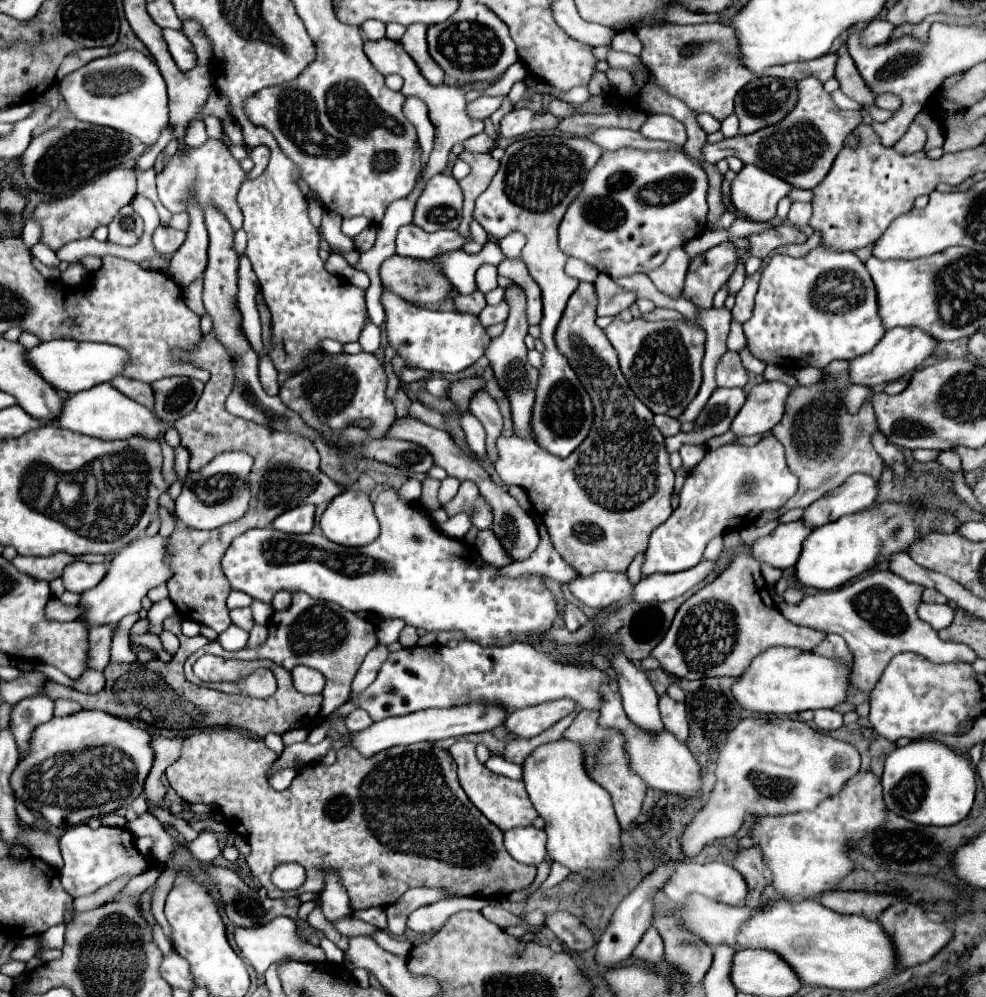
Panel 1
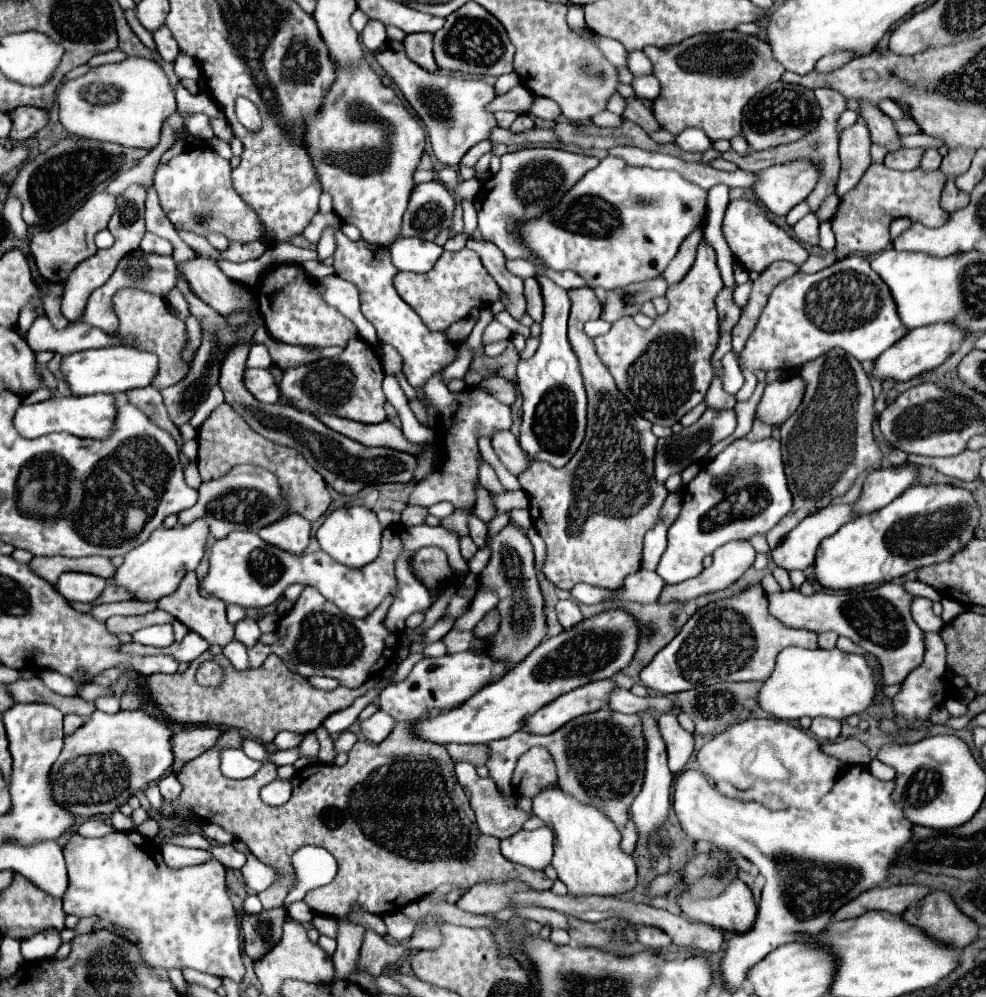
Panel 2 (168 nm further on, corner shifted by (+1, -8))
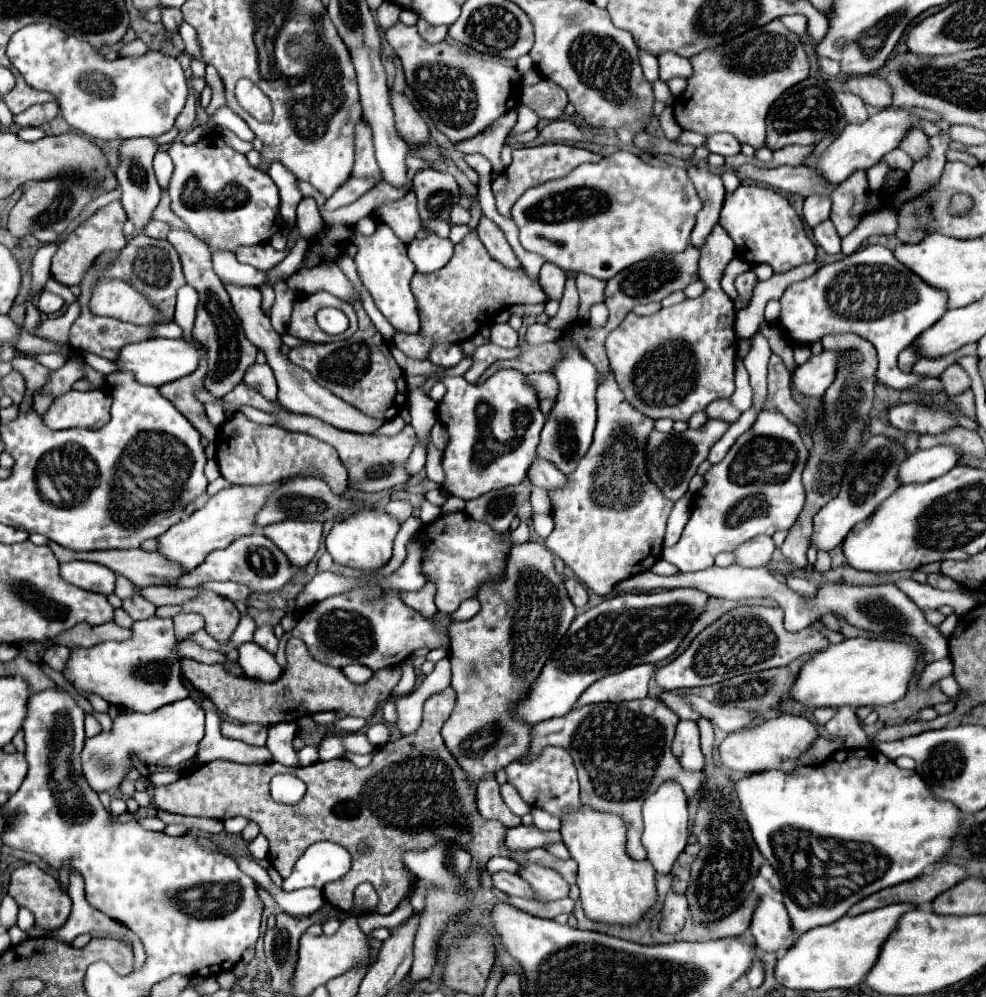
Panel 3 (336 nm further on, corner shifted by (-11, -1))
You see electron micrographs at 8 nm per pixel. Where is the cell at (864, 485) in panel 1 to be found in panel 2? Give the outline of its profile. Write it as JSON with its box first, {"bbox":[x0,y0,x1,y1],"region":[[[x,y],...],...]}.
{"bbox":[851,466,917,518],"region":[[[909,466],[881,468],[871,472],[863,484],[861,496],[857,498],[857,502],[851,504],[851,508],[855,508],[855,518],[877,512],[879,508],[887,506],[901,492],[905,492],[915,480],[917,472]]]}

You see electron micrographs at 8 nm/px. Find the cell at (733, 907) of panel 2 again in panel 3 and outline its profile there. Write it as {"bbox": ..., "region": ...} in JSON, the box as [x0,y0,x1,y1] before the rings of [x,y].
{"bbox":[751,897,797,953],"region":[[[761,897],[753,913],[751,933],[757,941],[757,947],[765,953],[777,953],[781,949],[791,949],[797,937],[791,933],[791,919],[783,903],[777,903],[771,897]]]}

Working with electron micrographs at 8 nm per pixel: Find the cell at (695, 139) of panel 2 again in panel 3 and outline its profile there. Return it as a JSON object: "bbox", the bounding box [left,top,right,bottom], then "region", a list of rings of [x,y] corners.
{"bbox":[707,133,741,157],"region":[[[715,133],[707,139],[707,149],[711,153],[719,153],[723,157],[729,157],[729,155],[741,153],[741,143],[735,137],[731,137],[729,133]]]}

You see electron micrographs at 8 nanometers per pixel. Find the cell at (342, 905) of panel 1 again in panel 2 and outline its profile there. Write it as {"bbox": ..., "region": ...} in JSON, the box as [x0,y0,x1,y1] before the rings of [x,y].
{"bbox":[333,916,365,980],"region":[[[347,916],[335,920],[337,920],[337,938],[335,938],[337,950],[333,954],[333,964],[335,964],[335,978],[343,980],[355,970],[365,928],[359,924],[351,924]]]}

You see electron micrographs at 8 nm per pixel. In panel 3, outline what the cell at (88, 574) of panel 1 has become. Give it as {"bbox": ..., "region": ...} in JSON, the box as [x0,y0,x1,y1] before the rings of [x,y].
{"bbox":[59,561,115,595],"region":[[[69,561],[63,563],[59,569],[61,577],[85,591],[111,595],[115,589],[115,573],[99,563],[83,563],[83,561]]]}

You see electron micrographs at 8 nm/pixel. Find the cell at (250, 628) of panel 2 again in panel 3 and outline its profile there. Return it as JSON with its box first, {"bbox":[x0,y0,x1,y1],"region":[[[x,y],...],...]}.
{"bbox":[253,625,279,653],"region":[[[263,625],[263,627],[259,627],[257,631],[255,631],[255,639],[253,639],[259,647],[263,647],[265,651],[269,651],[269,653],[277,653],[277,645],[279,645],[279,641],[277,641],[277,637],[275,637],[275,633],[273,633],[273,627],[271,625]]]}

